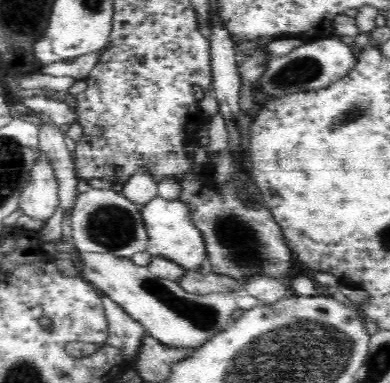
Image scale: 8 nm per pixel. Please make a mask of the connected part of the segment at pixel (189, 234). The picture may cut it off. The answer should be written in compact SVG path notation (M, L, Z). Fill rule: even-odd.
M154 196L148 200L144 206L139 206L142 220L148 235L148 247L146 252L152 257L163 257L185 268L200 270L204 258L206 258L206 248L204 237L189 218L189 211L181 200L166 200L162 197Z

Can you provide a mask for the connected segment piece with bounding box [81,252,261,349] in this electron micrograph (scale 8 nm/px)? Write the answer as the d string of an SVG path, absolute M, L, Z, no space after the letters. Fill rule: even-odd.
M84 253L81 261L81 276L84 279L114 299L152 338L176 348L193 346L197 349L229 325L234 310L249 309L261 304L257 298L242 292L207 295L188 293L178 283L158 278L147 266L138 266L128 258L109 253Z

